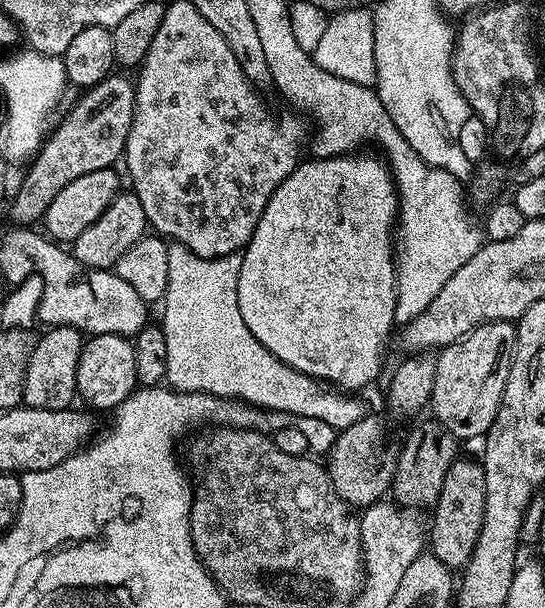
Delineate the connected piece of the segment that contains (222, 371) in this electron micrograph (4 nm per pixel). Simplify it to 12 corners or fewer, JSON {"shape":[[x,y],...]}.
{"shape":[[170,245],[165,382],[346,430],[360,397],[243,324],[240,253]]}

